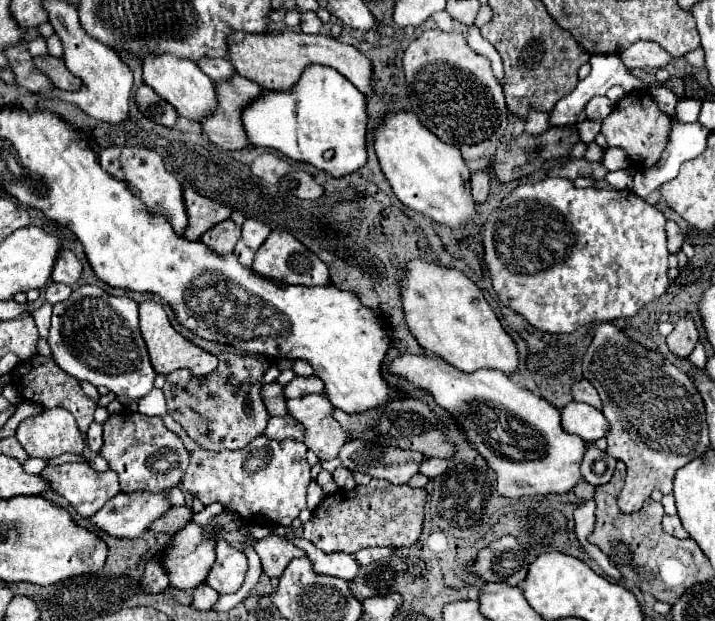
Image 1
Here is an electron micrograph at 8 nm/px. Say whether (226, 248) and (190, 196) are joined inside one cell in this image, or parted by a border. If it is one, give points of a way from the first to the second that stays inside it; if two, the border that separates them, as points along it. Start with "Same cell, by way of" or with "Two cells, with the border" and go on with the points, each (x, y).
Two cells, with the border (200, 241), (201, 236), (213, 228), (213, 226), (230, 219)

